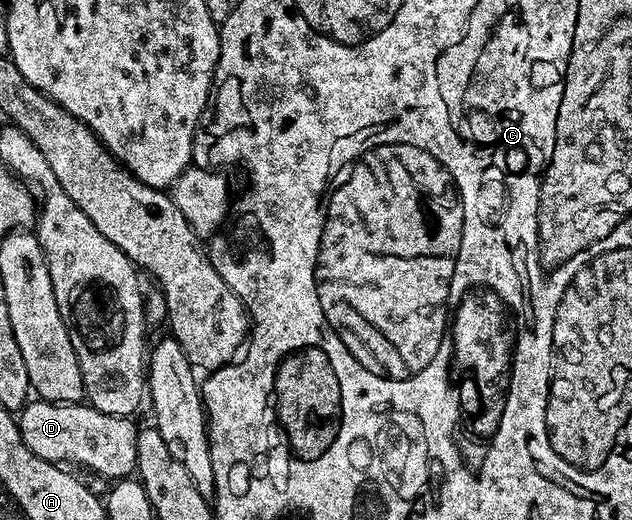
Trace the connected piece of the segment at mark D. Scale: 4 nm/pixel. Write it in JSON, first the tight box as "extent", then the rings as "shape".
{"extent":[18,398,138,482],"shape":[[[39,398],[33,399],[31,403],[27,405],[19,413],[18,423],[20,425],[20,433],[24,439],[24,445],[33,452],[38,458],[48,460],[51,464],[60,466],[63,465],[63,460],[69,460],[72,464],[81,464],[84,468],[89,468],[92,472],[97,472],[100,476],[109,476],[109,481],[115,482],[121,478],[128,478],[136,472],[136,433],[138,431],[137,425],[132,425],[133,421],[127,416],[115,416],[114,414],[102,414],[102,410],[93,408],[91,404],[87,402],[77,402],[75,404],[52,404],[49,400],[42,400]]]}

